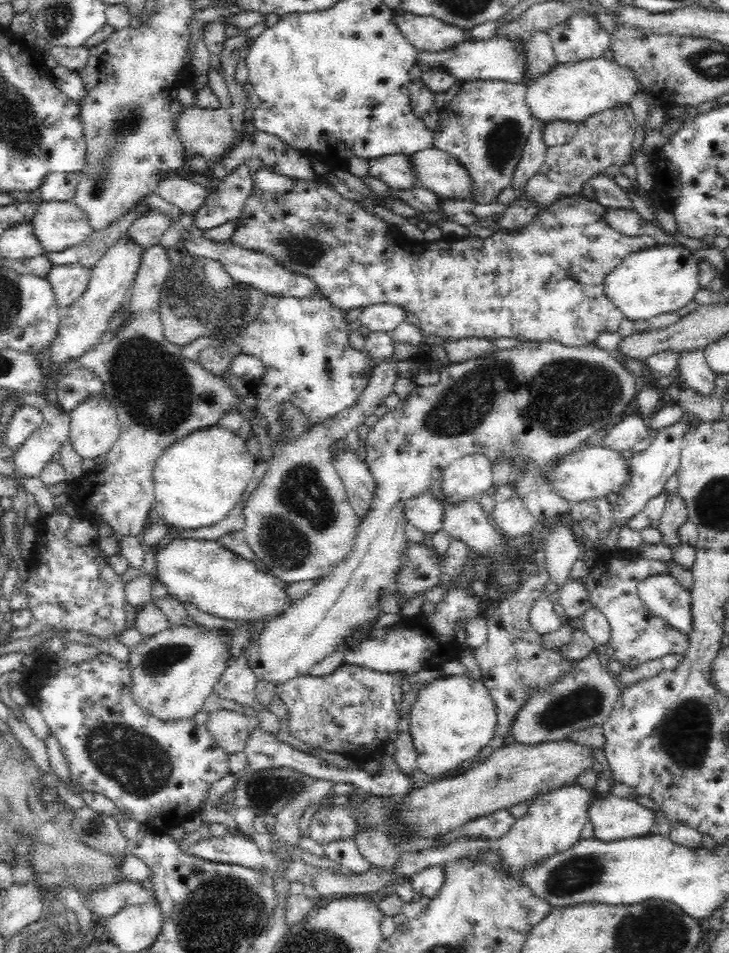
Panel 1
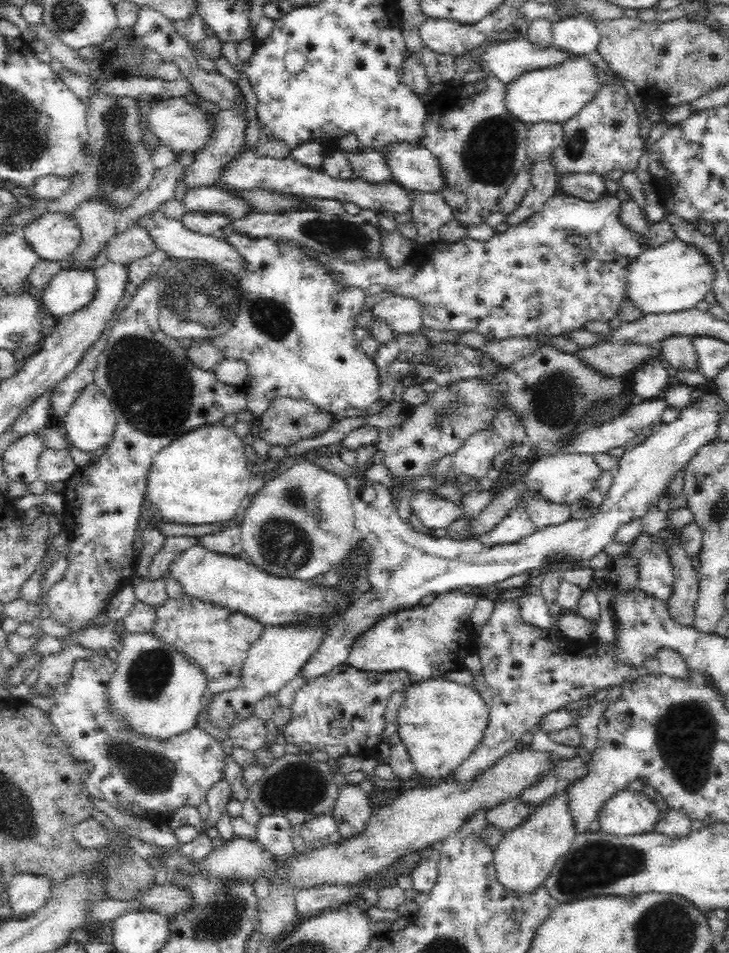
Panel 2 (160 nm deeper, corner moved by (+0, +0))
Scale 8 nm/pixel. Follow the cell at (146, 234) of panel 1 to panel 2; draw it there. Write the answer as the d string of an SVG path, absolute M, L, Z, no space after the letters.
M134 225L110 239L106 248L106 260L130 264L137 258L152 254L155 248L154 237L148 228Z

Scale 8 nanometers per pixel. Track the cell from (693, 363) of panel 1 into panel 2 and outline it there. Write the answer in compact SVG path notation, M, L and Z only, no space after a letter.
M684 335L670 336L660 341L661 357L667 362L670 370L690 370L699 372L698 352L692 345L692 338Z

